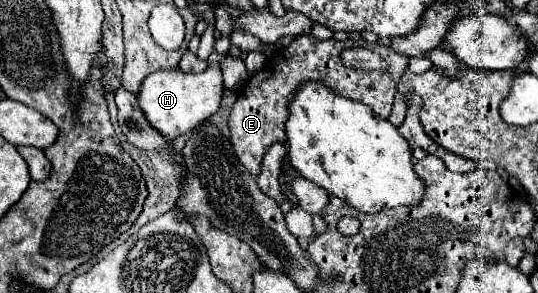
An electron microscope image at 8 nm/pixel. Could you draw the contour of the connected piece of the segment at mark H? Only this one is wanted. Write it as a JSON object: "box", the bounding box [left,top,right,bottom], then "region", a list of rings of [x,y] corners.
{"box":[136,64,222,142],"region":[[[214,64],[208,66],[208,70],[202,74],[184,74],[180,70],[154,72],[144,78],[136,98],[148,124],[152,124],[152,128],[156,128],[160,136],[174,142],[178,136],[190,132],[218,110],[222,100],[222,88],[222,72],[220,66]]]}

